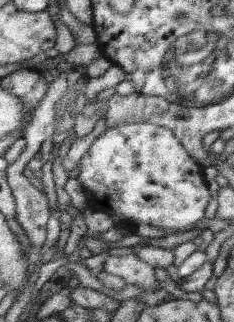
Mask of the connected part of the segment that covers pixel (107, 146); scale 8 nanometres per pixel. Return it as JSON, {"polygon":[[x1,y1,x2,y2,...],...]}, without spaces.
{"polygon":[[142,122,106,129,81,158,74,174,83,184,88,207,104,211,113,221,118,218,135,223,139,221,159,229,183,232,194,229,193,225,205,217,205,207,211,197,204,178,204,168,191,157,171,129]]}

